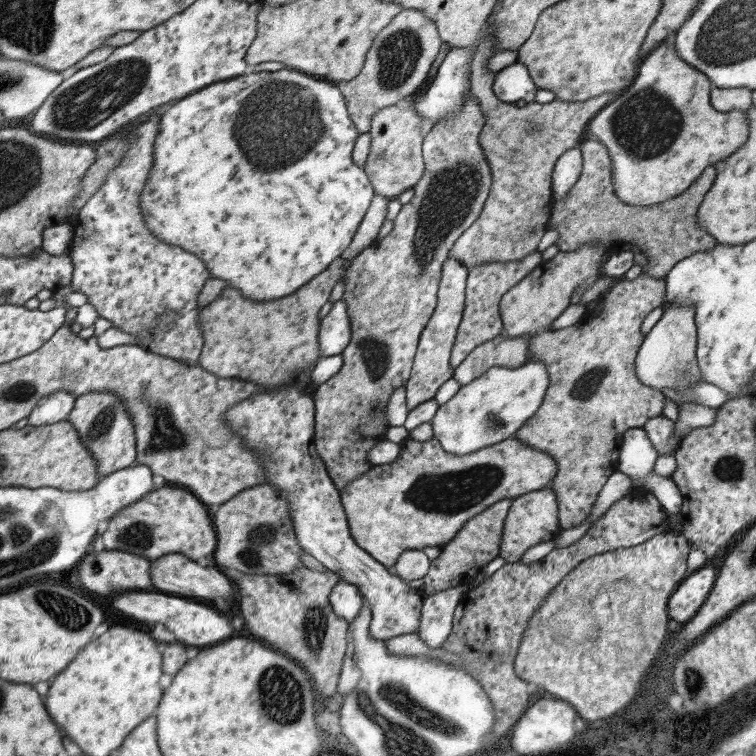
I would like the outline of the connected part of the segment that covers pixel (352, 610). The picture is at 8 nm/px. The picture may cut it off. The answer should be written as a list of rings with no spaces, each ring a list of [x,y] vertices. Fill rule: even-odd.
[[[339,581],[334,585],[330,591],[329,600],[335,616],[346,620],[347,623],[356,619],[364,603],[364,598],[358,592],[358,588],[354,584],[348,584],[344,581]]]

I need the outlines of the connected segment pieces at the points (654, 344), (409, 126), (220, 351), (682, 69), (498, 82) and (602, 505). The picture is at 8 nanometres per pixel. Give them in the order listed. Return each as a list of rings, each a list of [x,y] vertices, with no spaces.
[[[672,305],[664,307],[664,312],[660,320],[652,327],[652,330],[646,334],[643,343],[636,356],[636,375],[643,384],[662,391],[663,388],[674,389],[678,377],[684,373],[684,379],[701,380],[702,372],[698,368],[697,356],[697,326],[694,320],[694,305]]]
[[[394,104],[380,110],[372,118],[372,127],[368,134],[371,137],[371,148],[364,170],[374,192],[384,197],[397,198],[405,190],[414,188],[425,172],[422,118],[413,108],[401,108],[400,104]]]
[[[338,257],[324,272],[320,272],[308,284],[304,284],[300,290],[278,300],[256,302],[256,300],[246,298],[236,288],[226,287],[226,290],[200,311],[200,328],[202,328],[205,342],[199,364],[217,377],[250,380],[266,388],[287,385],[288,378],[295,378],[299,374],[302,378],[304,369],[308,369],[312,363],[317,363],[320,360],[318,333],[321,319],[318,317],[318,312],[329,301],[334,285],[343,277],[342,263],[344,260]]]
[[[662,42],[650,52],[648,56],[640,61],[635,80],[632,81],[632,84],[621,94],[614,97],[603,110],[596,113],[594,119],[587,125],[586,134],[588,137],[599,141],[608,150],[610,160],[612,160],[612,185],[614,185],[616,196],[618,196],[622,202],[626,202],[626,204],[630,204],[631,206],[648,206],[648,204],[659,204],[671,201],[678,196],[678,194],[682,194],[682,192],[690,188],[690,186],[694,185],[706,168],[714,166],[714,164],[720,162],[720,160],[726,160],[730,154],[737,152],[746,143],[750,135],[749,114],[747,112],[741,112],[740,110],[732,110],[726,113],[715,110],[712,107],[712,103],[710,103],[712,87],[713,84],[704,73],[678,57],[674,45],[668,46],[668,44]]]
[[[516,66],[498,71],[493,82],[493,93],[505,103],[518,100],[534,101],[538,86],[534,84],[526,67]]]
[[[616,470],[616,472],[612,473],[599,492],[598,498],[590,514],[587,516],[588,524],[593,525],[614,502],[626,496],[626,493],[632,489],[632,480],[630,477],[626,476],[626,474],[622,474],[620,470]]]

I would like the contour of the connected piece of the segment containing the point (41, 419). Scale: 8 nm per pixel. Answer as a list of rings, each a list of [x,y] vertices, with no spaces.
[[[62,391],[50,393],[34,406],[30,415],[28,415],[28,425],[33,427],[41,427],[54,424],[60,421],[66,421],[68,414],[72,412],[76,404],[76,395]]]

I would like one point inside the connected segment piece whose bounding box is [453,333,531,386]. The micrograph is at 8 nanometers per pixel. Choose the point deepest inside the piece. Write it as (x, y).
(502, 351)

